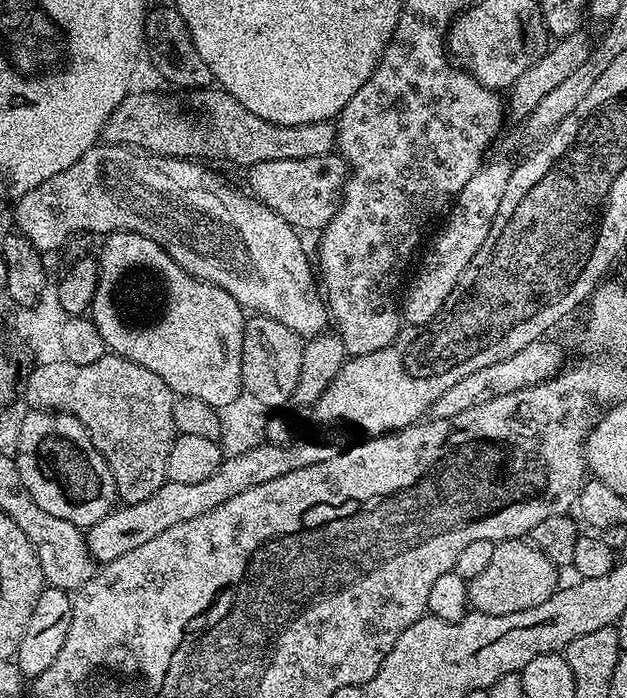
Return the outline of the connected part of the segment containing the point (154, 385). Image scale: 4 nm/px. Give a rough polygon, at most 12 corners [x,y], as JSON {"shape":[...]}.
{"shape":[[106,354],[29,374],[27,407],[78,418],[124,504],[168,480],[176,396]]}

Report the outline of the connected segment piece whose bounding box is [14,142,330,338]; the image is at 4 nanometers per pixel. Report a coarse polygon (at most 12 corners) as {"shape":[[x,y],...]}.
{"shape":[[97,143],[15,201],[42,253],[142,234],[294,333],[301,235],[185,157]]}

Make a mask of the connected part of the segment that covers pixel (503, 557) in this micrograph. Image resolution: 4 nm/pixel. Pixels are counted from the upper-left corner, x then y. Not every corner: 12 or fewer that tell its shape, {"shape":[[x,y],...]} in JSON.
{"shape":[[527,539],[501,540],[467,581],[468,603],[501,616],[542,606],[557,565]]}

